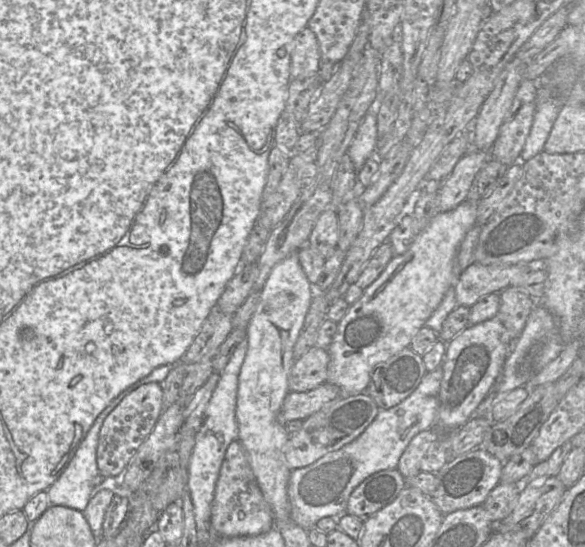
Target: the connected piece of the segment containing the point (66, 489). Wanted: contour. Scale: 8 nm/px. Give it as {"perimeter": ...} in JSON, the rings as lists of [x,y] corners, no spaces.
{"perimeter":[[[119,398],[112,400],[92,422],[81,443],[78,445],[75,454],[69,461],[65,470],[52,486],[47,489],[47,496],[51,506],[65,506],[83,512],[94,493],[94,487],[104,481],[97,467],[96,450],[101,427],[108,415],[120,402]]]}

